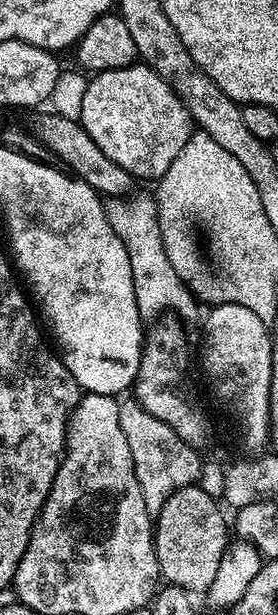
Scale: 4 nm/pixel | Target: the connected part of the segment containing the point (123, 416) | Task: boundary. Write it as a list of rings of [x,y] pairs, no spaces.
[[[136,400],[123,401],[120,405],[120,428],[124,432],[124,440],[128,440],[128,452],[132,452],[132,464],[136,472],[136,480],[140,484],[140,492],[144,496],[144,504],[152,512],[156,512],[176,492],[185,486],[193,486],[202,475],[204,463],[198,459],[199,451],[195,447],[184,444],[164,420],[152,416]]]

